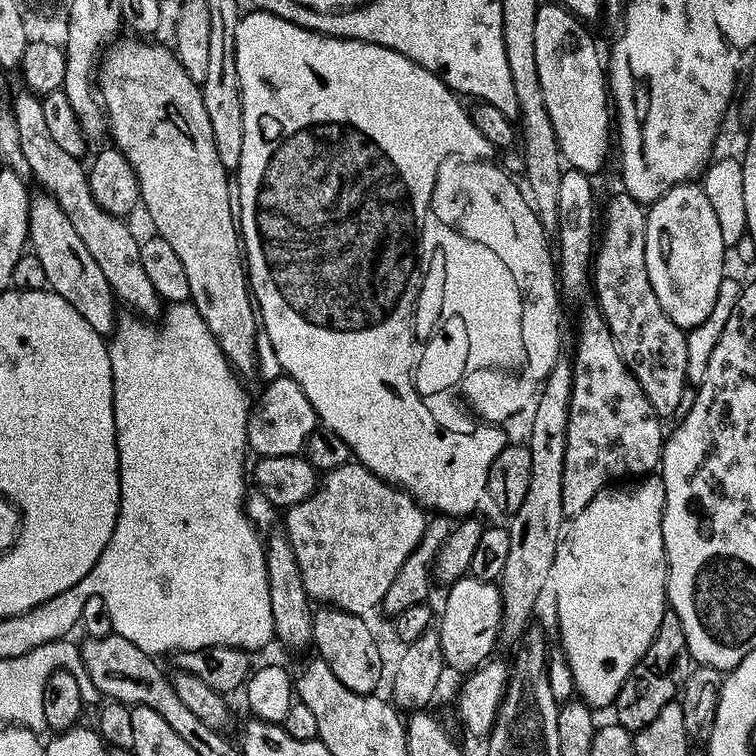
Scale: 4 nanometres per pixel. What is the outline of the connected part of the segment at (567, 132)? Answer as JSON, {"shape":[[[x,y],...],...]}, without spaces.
{"shape":[[[545,3],[538,10],[538,20],[534,26],[534,54],[538,58],[538,78],[542,78],[542,94],[546,97],[546,110],[550,110],[550,122],[554,122],[554,134],[558,138],[558,146],[560,147],[560,155],[567,167],[573,172],[586,172],[595,174],[604,168],[604,162],[608,158],[608,143],[614,140],[614,112],[610,107],[610,80],[606,75],[606,64],[602,59],[600,61],[600,52],[596,49],[596,40],[584,28],[577,17],[573,16],[567,8],[561,8],[559,3]]]}

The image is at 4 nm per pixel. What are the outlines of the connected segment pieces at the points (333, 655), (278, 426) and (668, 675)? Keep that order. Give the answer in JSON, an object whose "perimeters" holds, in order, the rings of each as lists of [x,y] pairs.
{"perimeters":[[[[331,606],[321,607],[312,622],[314,646],[320,650],[319,659],[327,662],[330,670],[334,670],[334,678],[338,678],[346,690],[354,690],[354,694],[359,696],[379,693],[380,683],[384,680],[384,656],[380,653],[380,644],[368,623],[365,617],[342,612]]],[[[281,374],[271,381],[268,388],[255,401],[252,415],[248,418],[248,446],[260,458],[286,458],[301,455],[308,447],[308,440],[318,431],[318,417],[310,398],[294,382],[291,376]]],[[[670,610],[662,618],[662,626],[650,650],[646,650],[642,662],[634,666],[634,674],[626,678],[626,686],[622,686],[618,694],[614,705],[615,723],[633,734],[646,730],[658,719],[658,714],[666,710],[666,706],[677,703],[693,669],[694,661],[690,654],[690,646],[686,642],[686,630],[682,630],[678,614]]]]}

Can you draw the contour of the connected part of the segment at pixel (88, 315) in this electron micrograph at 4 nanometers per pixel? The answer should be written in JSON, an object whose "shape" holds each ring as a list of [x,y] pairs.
{"shape":[[[33,195],[30,202],[28,238],[31,251],[46,270],[48,288],[70,302],[70,306],[74,306],[74,310],[78,310],[78,314],[90,322],[99,336],[111,337],[118,327],[118,301],[112,293],[110,282],[106,282],[106,274],[102,274],[98,262],[94,262],[90,255],[90,250],[86,250],[86,242],[82,242],[78,230],[74,230],[74,222],[70,222],[62,206],[58,206],[53,196],[39,195]]]}

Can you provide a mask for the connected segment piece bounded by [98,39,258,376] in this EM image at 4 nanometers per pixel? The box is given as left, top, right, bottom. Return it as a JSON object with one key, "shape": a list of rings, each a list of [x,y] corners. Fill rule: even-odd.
{"shape":[[[121,39],[115,46],[107,49],[106,55],[98,69],[98,95],[104,105],[106,113],[106,124],[110,129],[110,136],[114,139],[115,147],[128,161],[134,170],[134,174],[140,183],[140,198],[143,211],[148,211],[148,216],[152,219],[155,235],[161,236],[166,242],[170,242],[170,247],[178,254],[178,259],[182,261],[183,268],[190,282],[191,303],[202,314],[206,326],[214,334],[214,338],[220,343],[220,348],[224,351],[224,357],[231,362],[237,373],[246,376],[255,373],[258,368],[256,359],[256,342],[258,339],[258,309],[254,303],[254,297],[248,282],[248,270],[246,267],[246,257],[242,247],[242,237],[238,227],[238,216],[234,211],[234,188],[228,185],[229,171],[222,166],[222,160],[218,158],[218,146],[214,146],[214,129],[210,127],[210,114],[206,114],[206,102],[201,85],[186,74],[182,68],[182,62],[178,62],[175,51],[171,47],[163,48],[160,44],[139,44],[136,40]]]}

